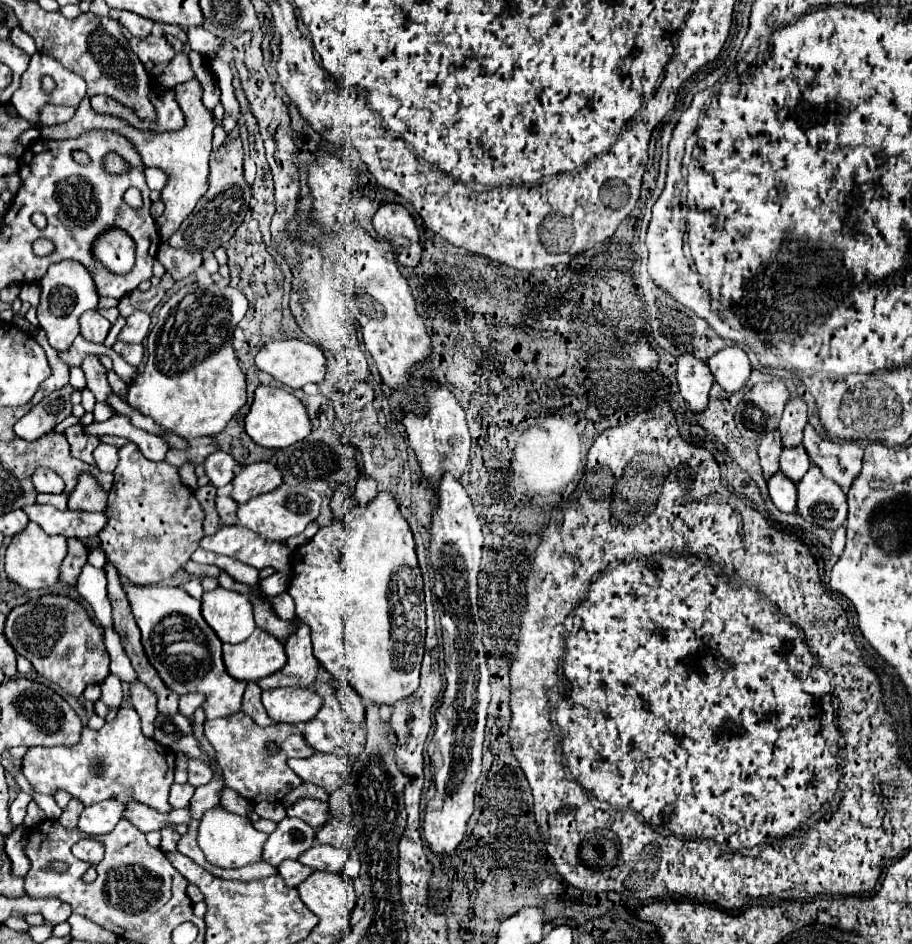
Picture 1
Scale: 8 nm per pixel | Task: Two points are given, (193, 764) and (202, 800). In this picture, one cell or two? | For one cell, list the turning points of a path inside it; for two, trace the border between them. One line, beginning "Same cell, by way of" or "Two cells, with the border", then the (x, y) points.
Two cells, with the border (195, 788), (210, 783), (210, 781), (214, 778), (214, 775), (216, 773)

